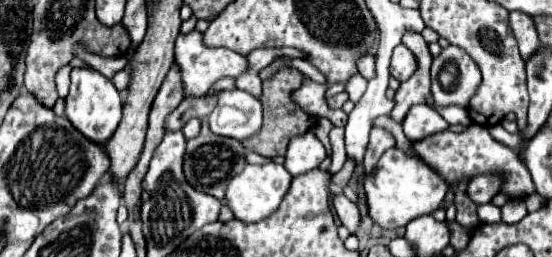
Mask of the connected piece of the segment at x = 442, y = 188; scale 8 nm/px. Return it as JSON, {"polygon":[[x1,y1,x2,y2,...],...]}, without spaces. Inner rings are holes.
{"polygon":[[389,148,379,158,375,170,363,178,363,188,367,196,367,212,373,224,385,230,395,230,407,226,421,214,433,214,441,206,449,184,419,156,399,148]]}

